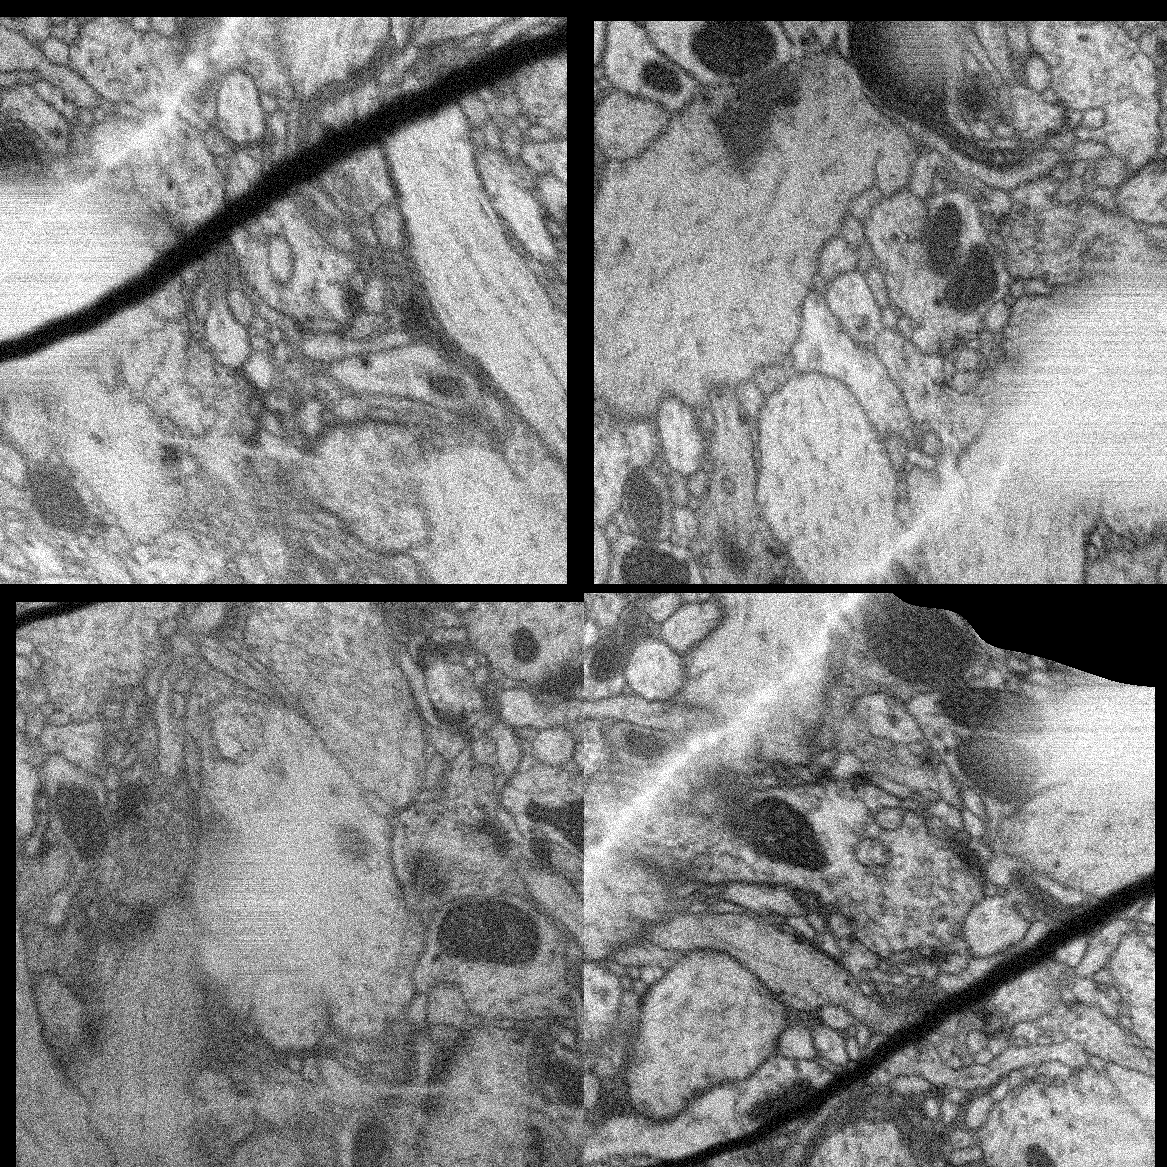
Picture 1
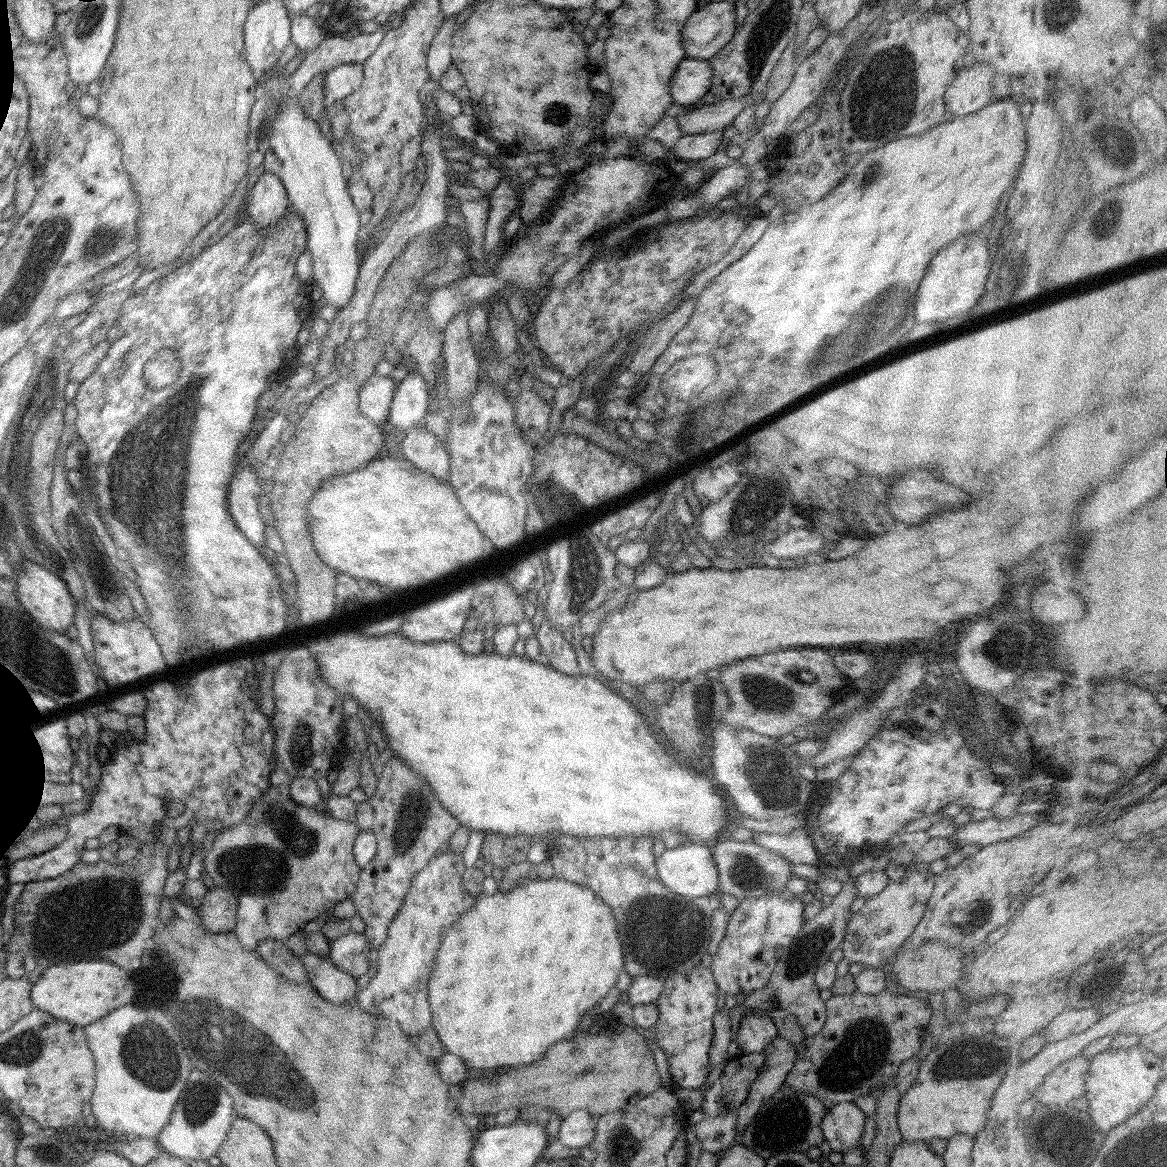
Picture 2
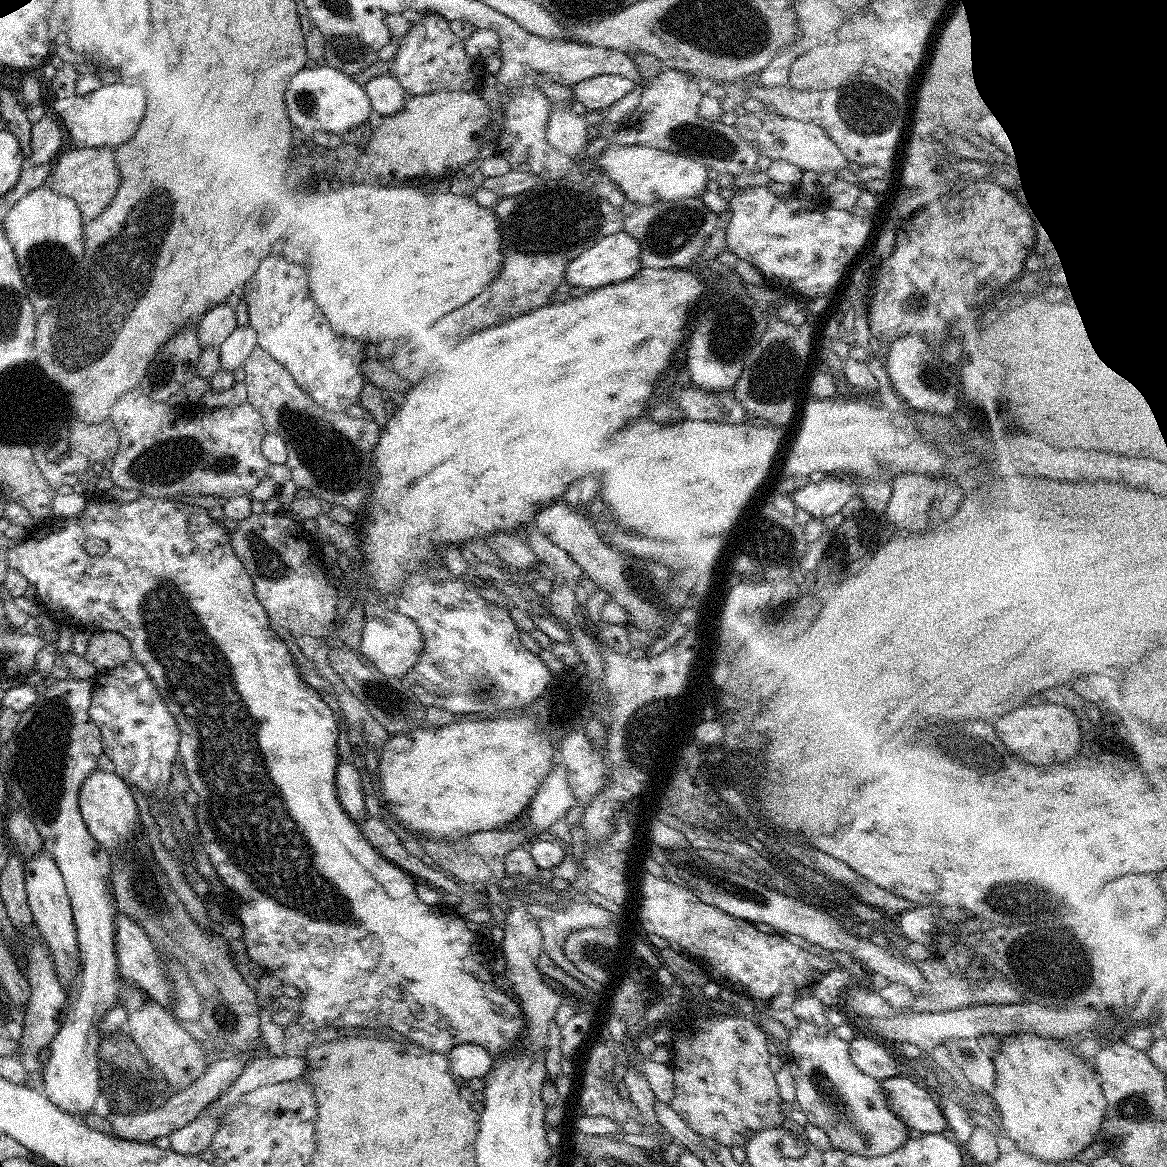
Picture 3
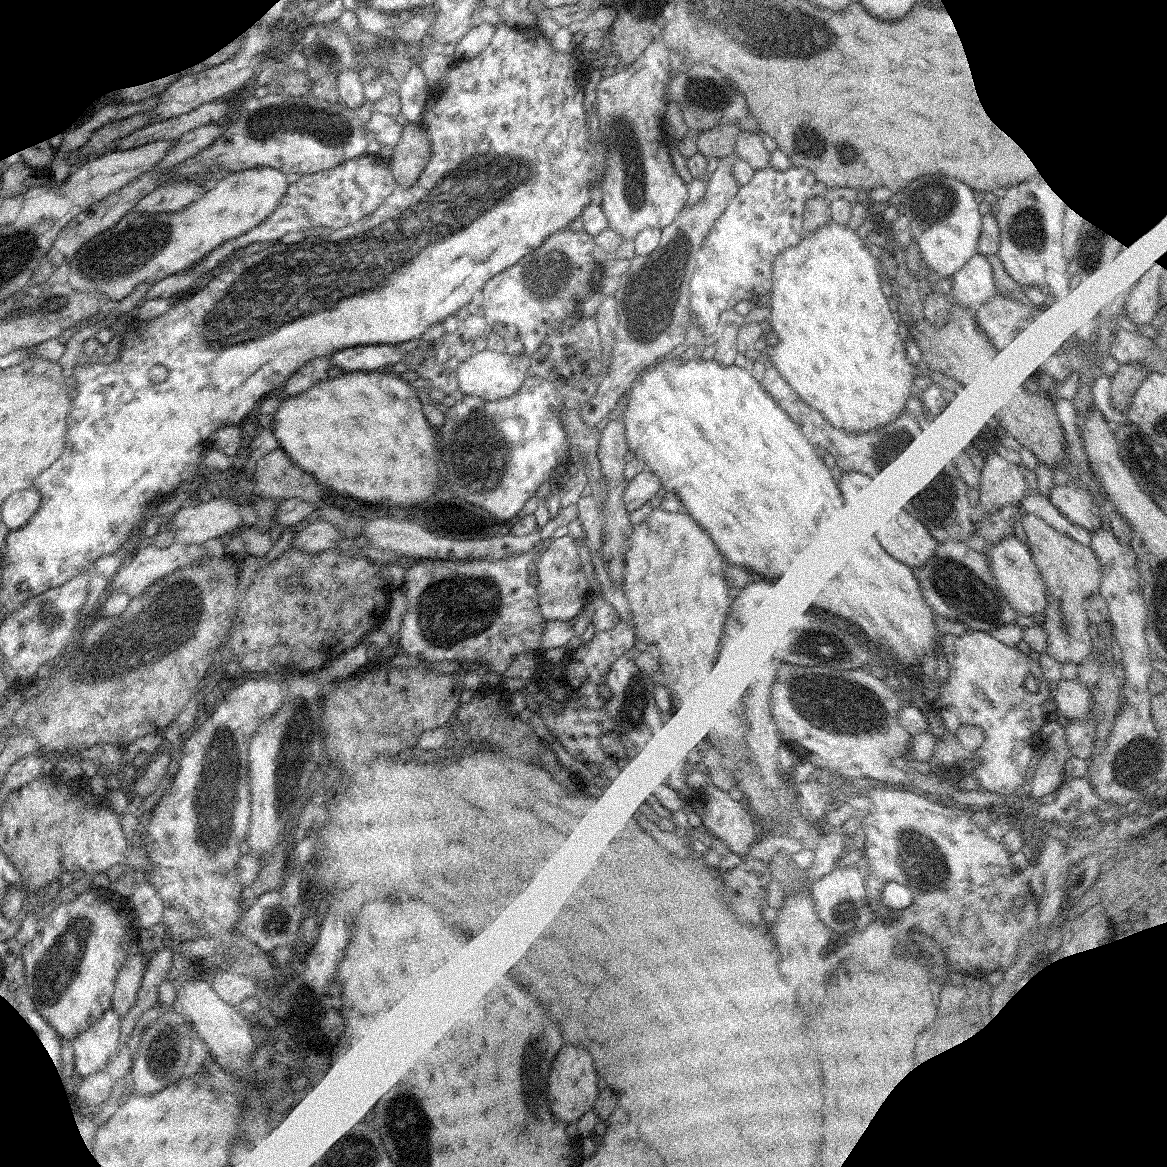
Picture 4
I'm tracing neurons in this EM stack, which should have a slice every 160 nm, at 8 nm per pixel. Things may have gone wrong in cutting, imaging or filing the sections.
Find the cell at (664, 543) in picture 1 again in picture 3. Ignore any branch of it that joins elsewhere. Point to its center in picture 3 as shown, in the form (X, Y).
(429, 59)

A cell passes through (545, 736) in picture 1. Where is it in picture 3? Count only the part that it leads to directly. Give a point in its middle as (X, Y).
(873, 1060)

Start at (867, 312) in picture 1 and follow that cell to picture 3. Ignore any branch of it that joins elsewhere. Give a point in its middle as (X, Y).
(233, 351)

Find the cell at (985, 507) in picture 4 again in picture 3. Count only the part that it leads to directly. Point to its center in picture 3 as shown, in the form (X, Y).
(565, 130)

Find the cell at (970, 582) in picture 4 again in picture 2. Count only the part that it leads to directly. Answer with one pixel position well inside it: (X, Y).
(745, 870)

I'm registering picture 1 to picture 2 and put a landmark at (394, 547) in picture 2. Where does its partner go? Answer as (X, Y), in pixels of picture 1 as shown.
(691, 1001)

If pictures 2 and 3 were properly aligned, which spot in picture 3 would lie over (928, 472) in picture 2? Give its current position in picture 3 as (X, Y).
(944, 544)

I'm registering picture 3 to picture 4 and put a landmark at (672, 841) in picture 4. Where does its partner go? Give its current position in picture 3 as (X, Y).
(848, 549)

